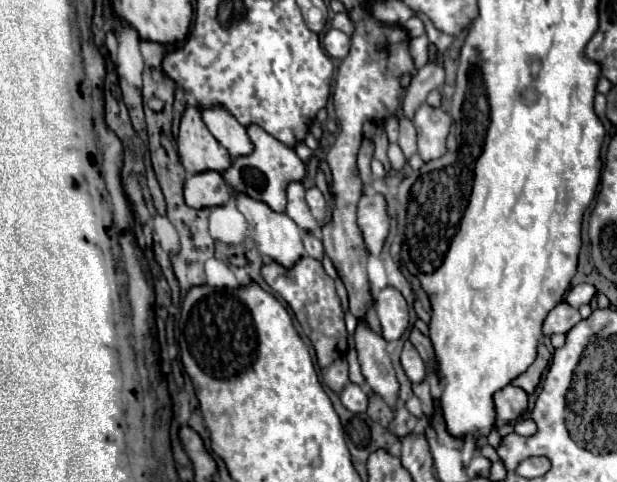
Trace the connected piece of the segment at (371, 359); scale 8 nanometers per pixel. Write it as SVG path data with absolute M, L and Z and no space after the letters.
M359 324L355 330L355 346L365 382L375 394L385 400L391 410L395 410L399 402L399 382L391 366L391 358L385 350L387 342L375 332L371 332L365 324Z

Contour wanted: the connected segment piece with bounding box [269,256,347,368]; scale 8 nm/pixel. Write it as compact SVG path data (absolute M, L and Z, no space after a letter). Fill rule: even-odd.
M303 256L299 262L295 262L291 268L281 268L281 274L273 278L269 284L295 312L303 332L309 336L315 354L317 354L317 364L321 368L329 366L333 360L341 358L347 352L347 332L345 332L345 322L343 322L343 312L339 298L335 294L335 282L325 274L321 262Z

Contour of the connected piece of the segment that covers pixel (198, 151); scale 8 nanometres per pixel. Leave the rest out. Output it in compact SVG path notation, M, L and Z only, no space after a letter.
M187 106L179 124L177 150L181 164L189 174L205 170L225 172L231 166L231 156L207 130L197 106Z

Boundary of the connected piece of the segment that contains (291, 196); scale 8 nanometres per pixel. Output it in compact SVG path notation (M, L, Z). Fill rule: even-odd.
M293 182L287 186L287 216L303 230L309 234L315 234L319 228L319 222L311 214L311 208L305 202L305 188L299 182Z

